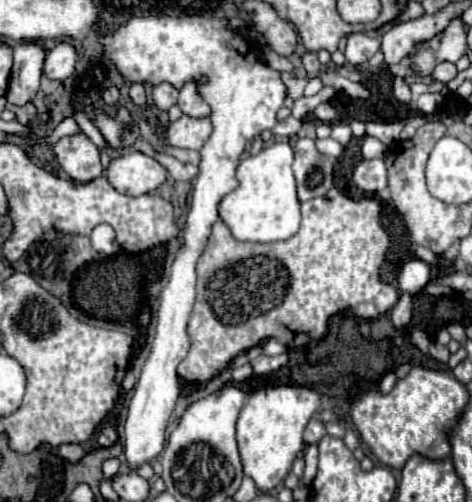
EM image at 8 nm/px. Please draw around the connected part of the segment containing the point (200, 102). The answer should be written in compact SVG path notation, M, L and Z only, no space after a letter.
M188 81L180 89L178 107L182 109L184 115L190 115L190 117L206 117L206 115L210 115L210 105L198 93L198 81Z

